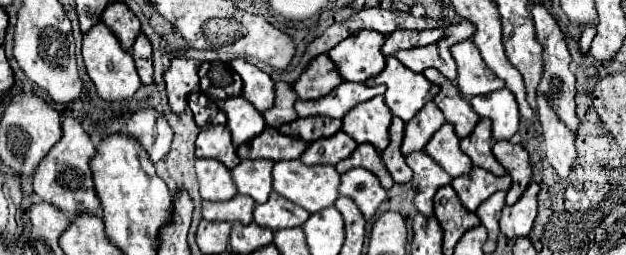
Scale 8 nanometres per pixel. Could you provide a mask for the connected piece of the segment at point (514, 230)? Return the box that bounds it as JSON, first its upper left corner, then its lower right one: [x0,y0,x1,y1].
[499,181,539,237]

